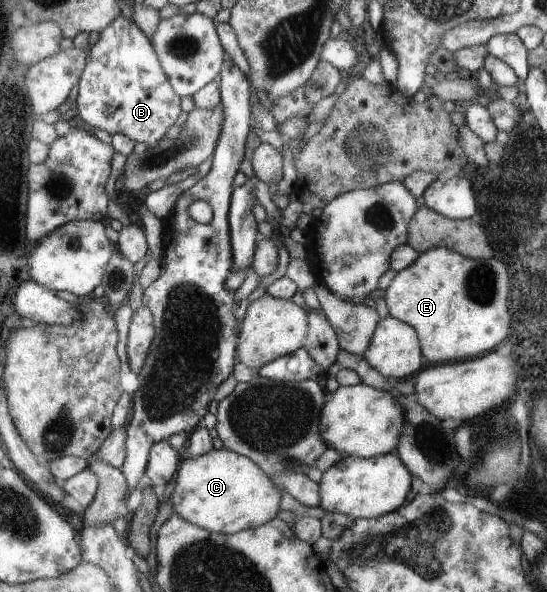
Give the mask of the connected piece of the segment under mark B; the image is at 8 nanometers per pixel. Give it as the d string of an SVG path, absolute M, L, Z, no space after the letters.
M117 16L99 33L98 41L89 50L89 63L79 85L76 114L91 128L104 129L112 136L126 134L136 143L153 146L176 123L180 115L180 95L165 73L150 37L134 21Z

